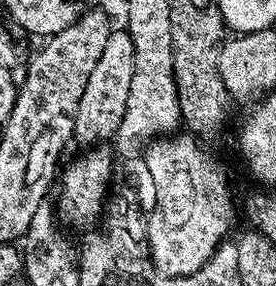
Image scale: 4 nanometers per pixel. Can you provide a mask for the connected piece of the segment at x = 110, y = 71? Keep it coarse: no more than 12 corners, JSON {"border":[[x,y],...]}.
{"border":[[112,29],[82,92],[73,138],[116,135],[134,74],[133,40]]}

